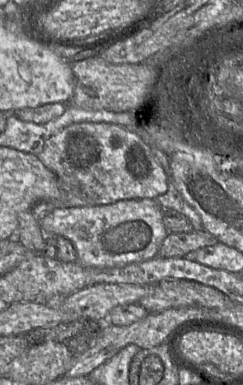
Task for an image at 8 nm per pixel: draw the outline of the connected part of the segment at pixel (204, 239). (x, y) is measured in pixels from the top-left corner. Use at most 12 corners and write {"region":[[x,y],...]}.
{"region":[[204,229],[169,233],[158,256],[184,257],[218,239]]}

